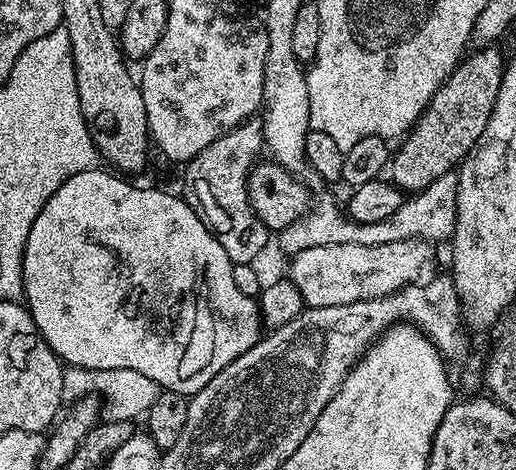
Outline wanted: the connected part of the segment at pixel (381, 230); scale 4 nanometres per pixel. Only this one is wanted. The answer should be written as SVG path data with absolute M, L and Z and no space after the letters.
M449 173L438 177L423 191L405 198L400 208L388 219L380 223L353 222L343 210L332 203L320 203L299 215L294 222L279 232L280 247L288 257L293 257L318 245L331 243L361 243L362 245L382 245L403 239L451 240L456 233L456 181L457 176Z

